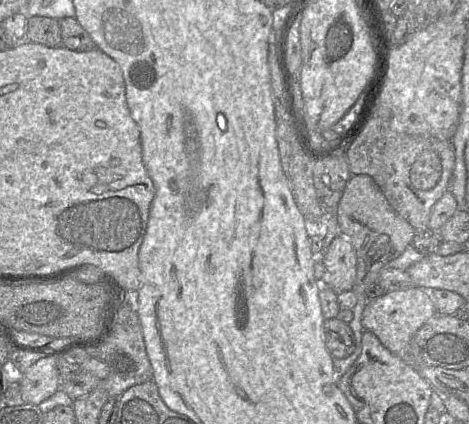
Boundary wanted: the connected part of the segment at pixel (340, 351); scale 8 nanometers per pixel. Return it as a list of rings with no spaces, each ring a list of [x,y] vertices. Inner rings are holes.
[[[338,318],[324,319],[325,345],[332,358],[344,358],[353,353],[355,337],[350,326]]]

